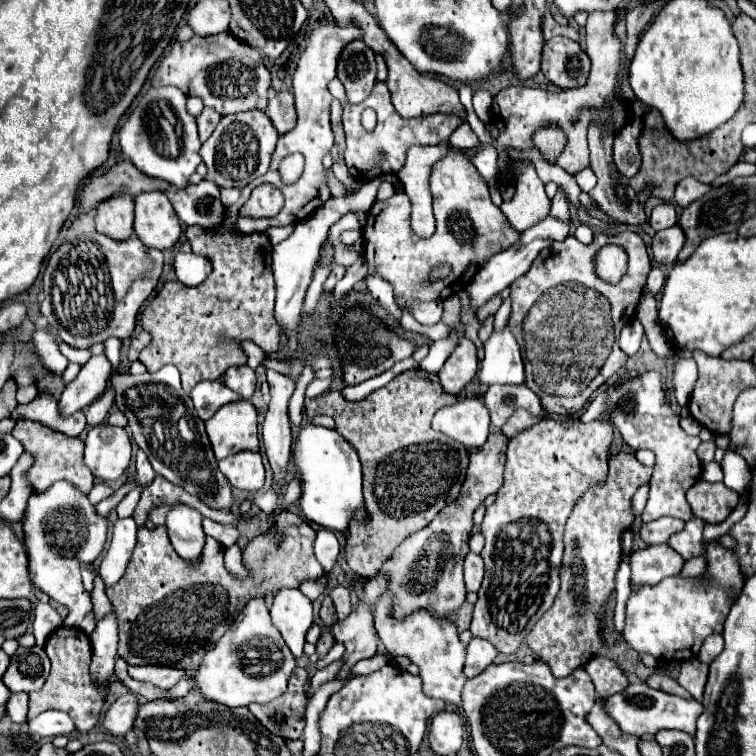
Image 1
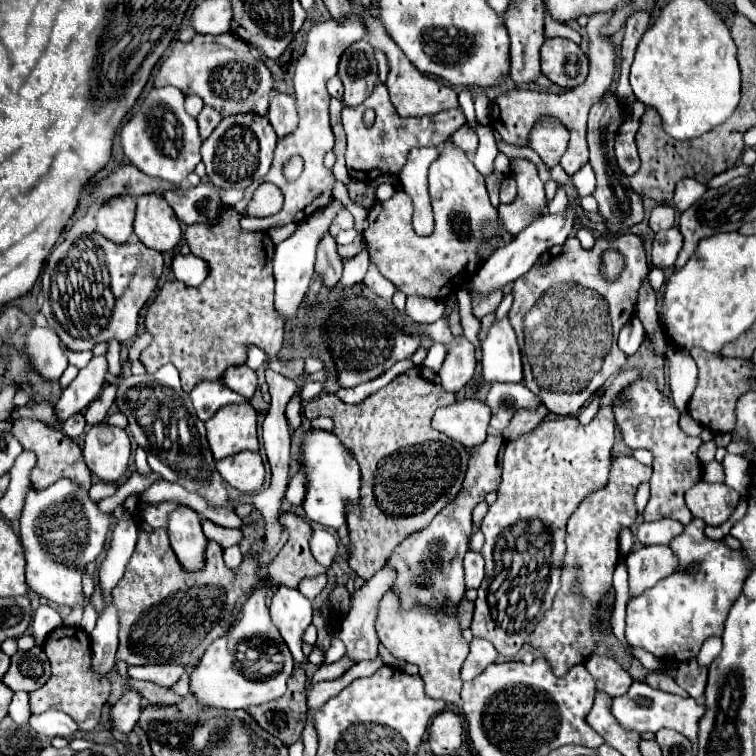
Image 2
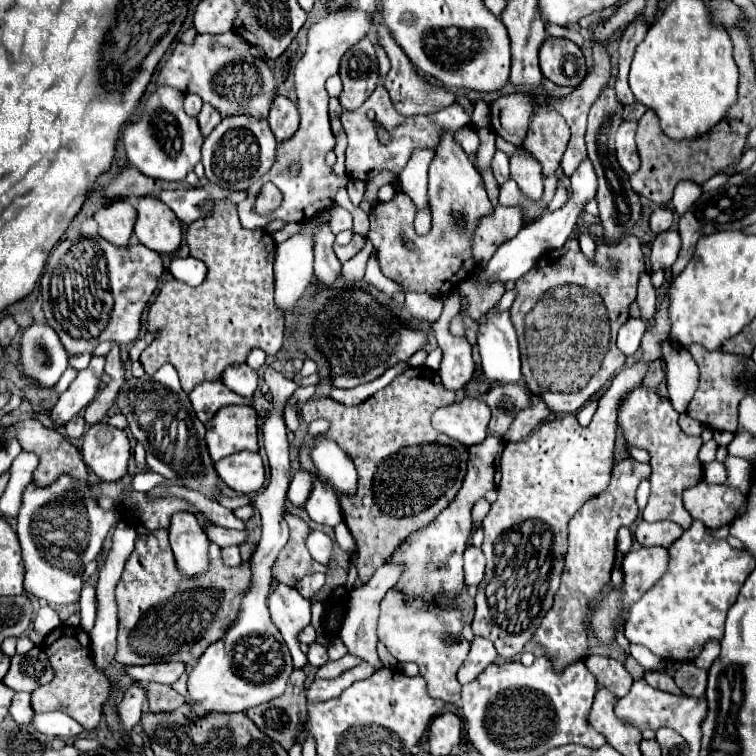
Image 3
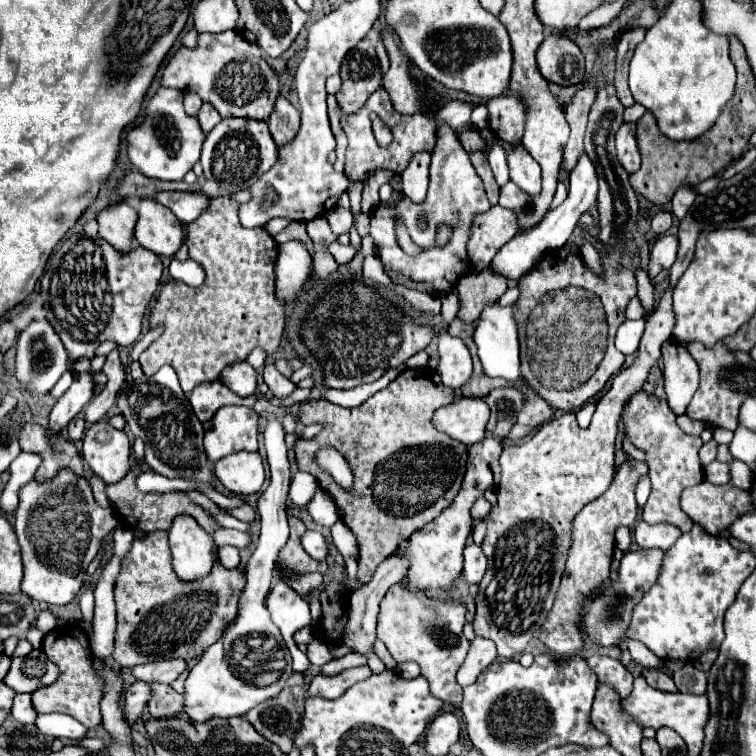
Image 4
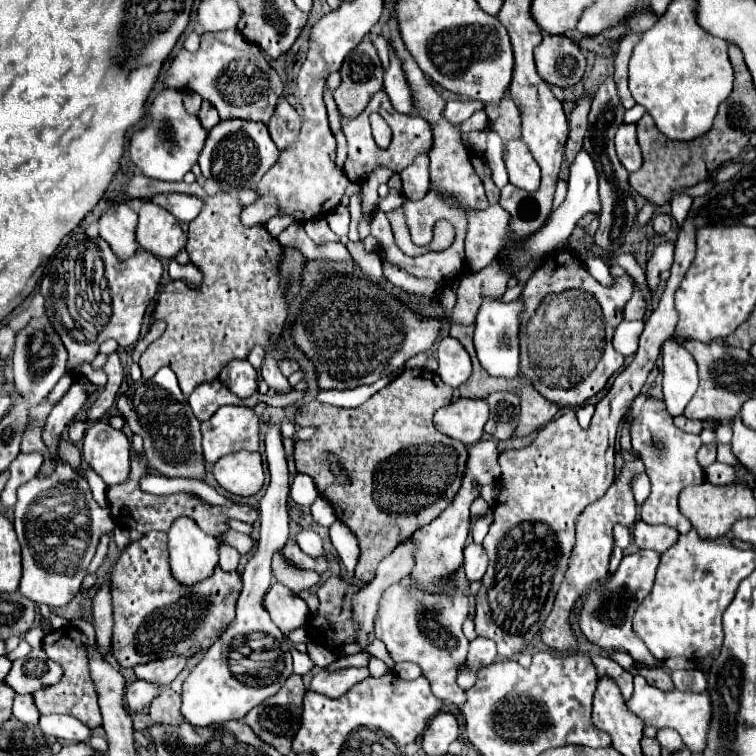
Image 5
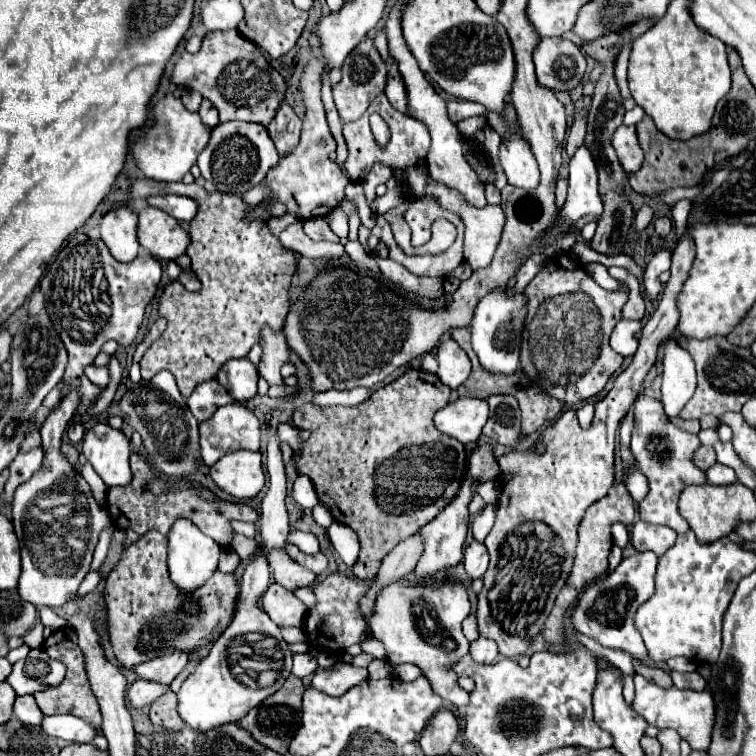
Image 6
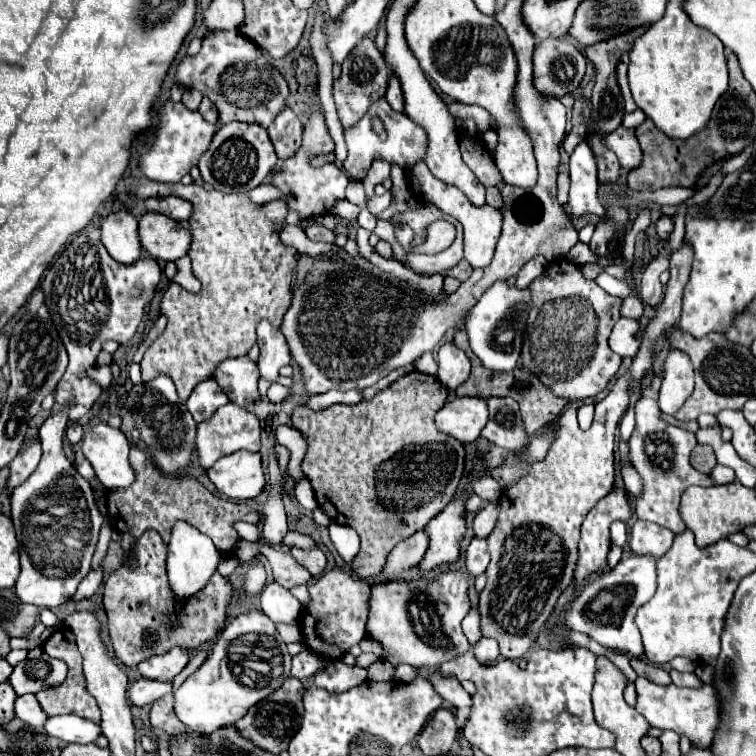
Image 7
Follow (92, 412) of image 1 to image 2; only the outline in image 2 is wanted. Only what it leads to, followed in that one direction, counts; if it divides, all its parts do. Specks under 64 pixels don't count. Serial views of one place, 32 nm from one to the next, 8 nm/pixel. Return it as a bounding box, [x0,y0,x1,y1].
[84,384,116,426]

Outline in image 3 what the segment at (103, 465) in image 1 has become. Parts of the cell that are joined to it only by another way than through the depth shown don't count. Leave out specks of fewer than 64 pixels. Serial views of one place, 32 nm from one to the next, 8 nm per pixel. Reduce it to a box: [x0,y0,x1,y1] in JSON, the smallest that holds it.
[82,422,130,482]

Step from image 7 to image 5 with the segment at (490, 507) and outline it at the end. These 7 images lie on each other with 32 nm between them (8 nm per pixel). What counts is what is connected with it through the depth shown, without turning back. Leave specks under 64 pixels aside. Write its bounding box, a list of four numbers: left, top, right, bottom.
[472,508,492,544]

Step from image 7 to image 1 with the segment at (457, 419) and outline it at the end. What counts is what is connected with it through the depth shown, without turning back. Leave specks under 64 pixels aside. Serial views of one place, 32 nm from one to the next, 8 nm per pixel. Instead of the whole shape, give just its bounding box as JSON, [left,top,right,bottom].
[432,398,490,448]

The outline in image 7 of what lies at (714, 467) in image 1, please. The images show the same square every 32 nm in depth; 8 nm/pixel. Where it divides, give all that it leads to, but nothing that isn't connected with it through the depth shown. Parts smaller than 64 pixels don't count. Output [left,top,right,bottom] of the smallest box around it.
[712,464,736,484]

